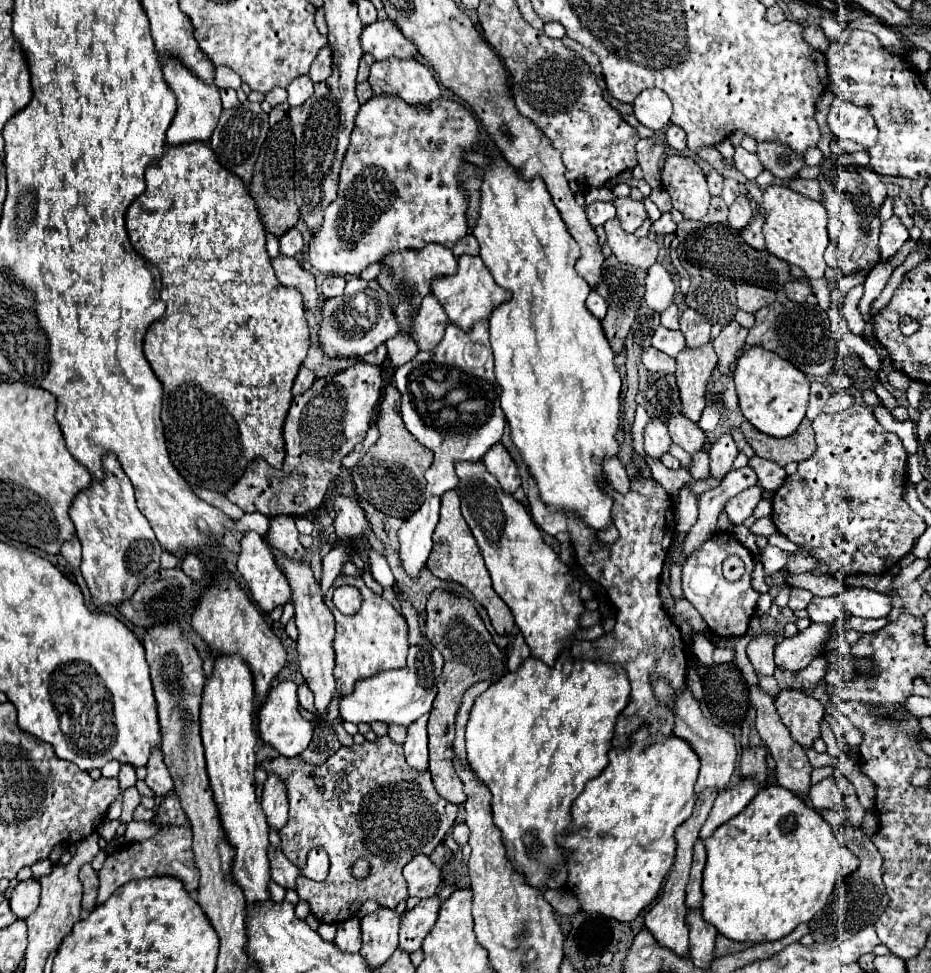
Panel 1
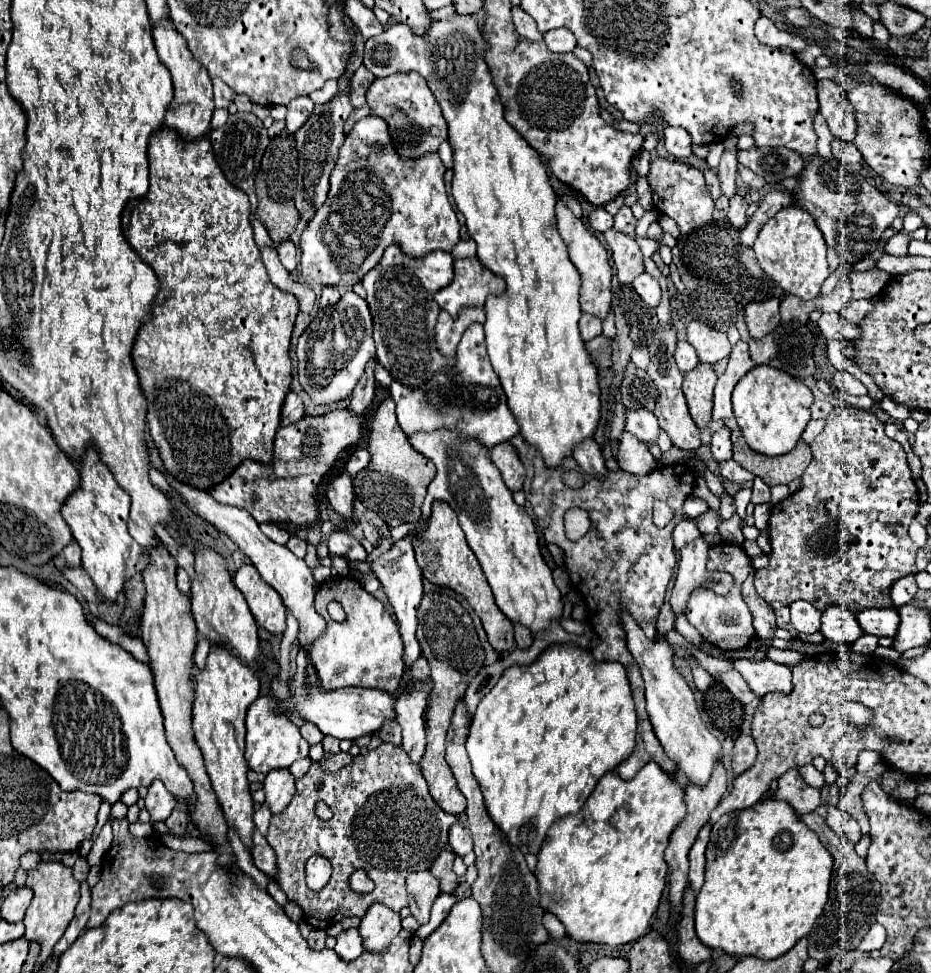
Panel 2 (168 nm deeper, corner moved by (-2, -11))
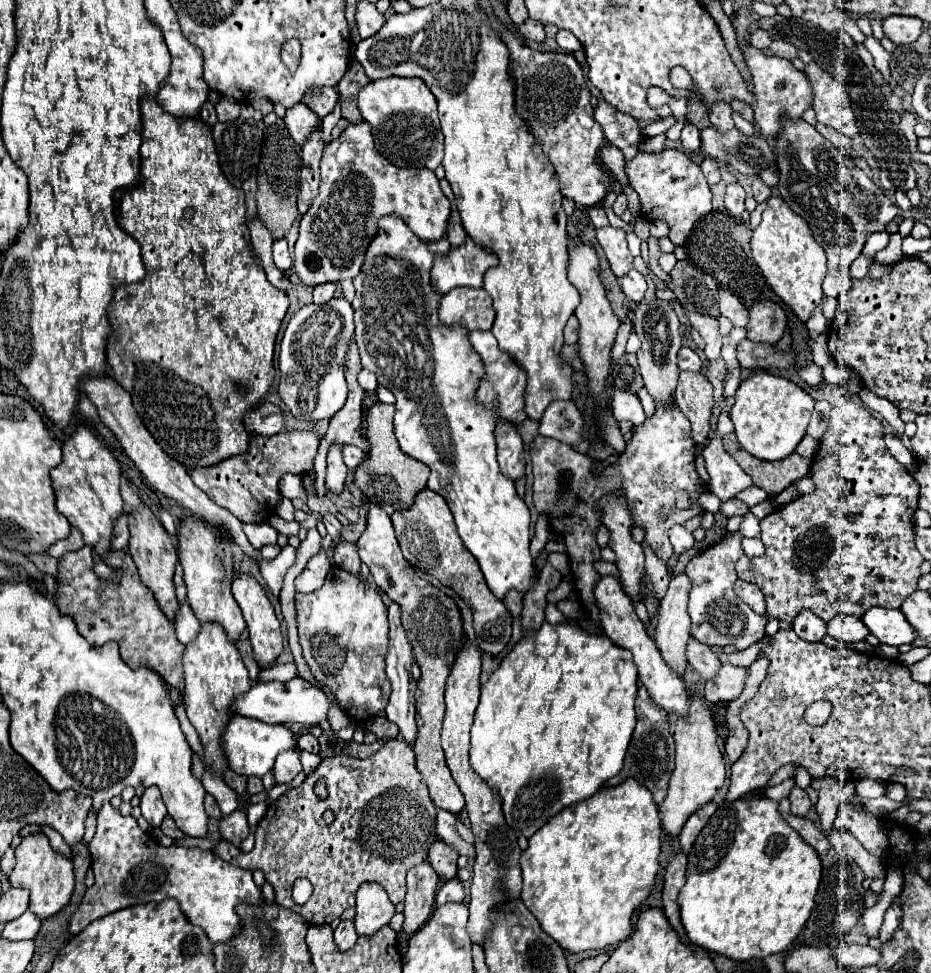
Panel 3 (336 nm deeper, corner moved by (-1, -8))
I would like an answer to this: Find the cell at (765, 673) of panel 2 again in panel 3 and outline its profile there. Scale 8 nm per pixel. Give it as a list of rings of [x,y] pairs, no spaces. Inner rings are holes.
[[[724,664],[720,674],[714,680],[706,682],[704,698],[708,702],[730,702],[742,694],[742,688],[748,678],[748,668]]]

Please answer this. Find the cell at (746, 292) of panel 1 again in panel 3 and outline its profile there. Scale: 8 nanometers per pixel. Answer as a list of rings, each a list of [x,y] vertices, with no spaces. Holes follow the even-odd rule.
[[[762,300],[750,308],[750,322],[746,326],[752,342],[776,344],[786,328],[786,312],[774,300]]]

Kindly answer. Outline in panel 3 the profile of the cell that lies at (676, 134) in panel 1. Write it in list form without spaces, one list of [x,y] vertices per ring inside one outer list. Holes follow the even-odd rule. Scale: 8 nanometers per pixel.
[[[686,124],[680,136],[680,146],[686,152],[698,152],[700,150],[700,130],[694,124]]]

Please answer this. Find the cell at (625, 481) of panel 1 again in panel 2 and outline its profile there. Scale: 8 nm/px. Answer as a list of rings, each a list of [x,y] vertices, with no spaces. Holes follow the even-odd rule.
[[[583,439],[583,445],[577,445],[573,449],[573,459],[581,469],[585,469],[591,475],[601,475],[605,471],[605,459],[599,451],[599,445],[593,439]]]

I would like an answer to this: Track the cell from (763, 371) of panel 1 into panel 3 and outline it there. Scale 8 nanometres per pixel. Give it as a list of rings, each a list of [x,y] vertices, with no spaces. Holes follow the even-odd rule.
[[[758,370],[754,372],[754,376],[742,380],[736,392],[736,402],[730,410],[730,418],[734,422],[736,438],[746,452],[760,460],[774,462],[794,452],[794,448],[806,434],[812,408],[814,398],[798,384]]]

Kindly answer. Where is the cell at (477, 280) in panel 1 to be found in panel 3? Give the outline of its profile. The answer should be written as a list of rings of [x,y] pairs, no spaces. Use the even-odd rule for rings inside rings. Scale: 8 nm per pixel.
[[[468,238],[462,246],[452,248],[446,256],[436,256],[430,272],[432,288],[438,294],[446,294],[458,286],[482,288],[484,274],[494,266],[498,266],[498,258]]]

